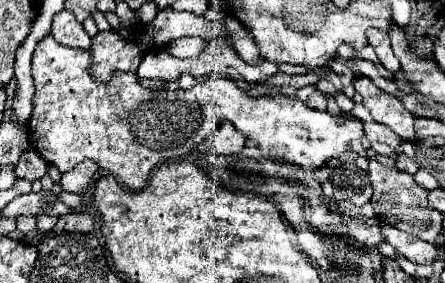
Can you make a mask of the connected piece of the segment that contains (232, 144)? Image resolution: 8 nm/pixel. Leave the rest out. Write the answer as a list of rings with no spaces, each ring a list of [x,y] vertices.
[[[224,121],[204,143],[208,151],[218,155],[238,155],[246,145],[246,137],[232,123]]]

